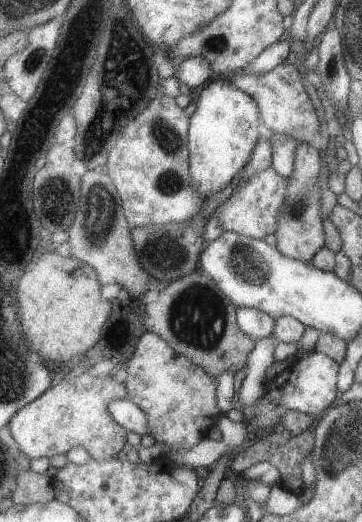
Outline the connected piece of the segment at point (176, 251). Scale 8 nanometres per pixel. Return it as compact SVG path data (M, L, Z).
M192 218L180 224L150 224L132 228L132 244L134 256L142 270L160 283L169 283L185 274L199 269L199 256L204 247L204 226L206 219Z

